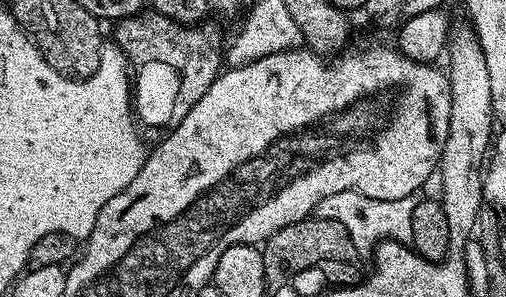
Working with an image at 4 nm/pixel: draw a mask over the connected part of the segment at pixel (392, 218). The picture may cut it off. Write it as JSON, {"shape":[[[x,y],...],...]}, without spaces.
{"shape":[[[358,191],[328,194],[324,202],[316,209],[317,219],[334,220],[341,226],[343,233],[349,236],[359,253],[370,254],[383,240],[395,240],[409,245],[412,238],[412,210],[416,210],[419,197],[396,198],[395,200],[377,200],[368,198]]]}

